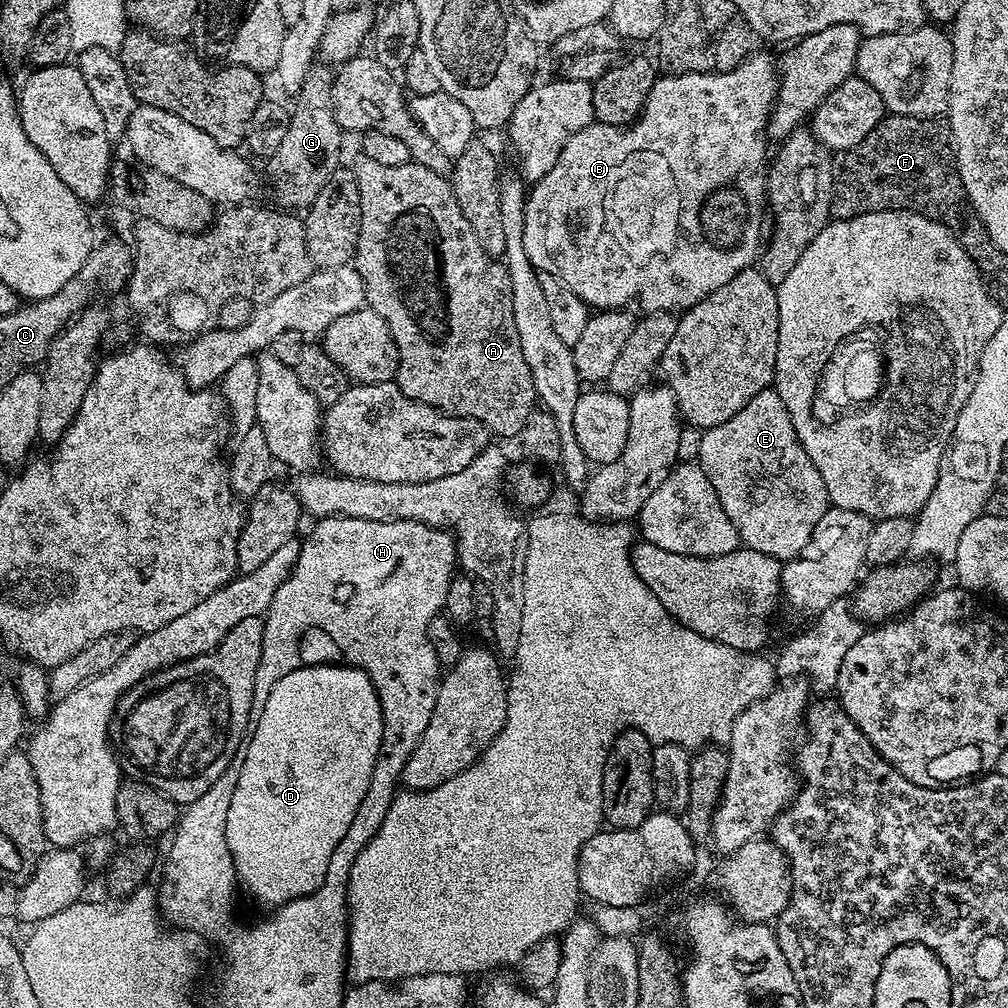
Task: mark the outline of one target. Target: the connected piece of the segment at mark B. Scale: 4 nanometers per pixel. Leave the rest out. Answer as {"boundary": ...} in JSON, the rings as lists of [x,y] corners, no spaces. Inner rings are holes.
{"boundary":[[[761,50],[753,54],[750,58],[746,58],[746,62],[742,62],[738,66],[734,66],[734,70],[726,70],[725,72],[678,72],[675,74],[661,75],[654,82],[654,86],[650,90],[650,94],[644,103],[644,111],[640,113],[640,117],[633,120],[627,126],[619,124],[601,124],[593,122],[587,124],[582,130],[578,130],[578,134],[574,134],[570,138],[570,142],[566,142],[566,146],[562,146],[562,154],[558,154],[558,162],[554,162],[554,166],[550,166],[542,179],[535,181],[531,185],[530,191],[527,193],[524,205],[524,233],[522,234],[522,242],[526,245],[526,256],[530,258],[532,265],[536,267],[539,273],[545,272],[554,278],[558,278],[562,284],[573,292],[578,298],[582,298],[582,302],[588,305],[592,310],[607,310],[610,308],[627,309],[628,304],[632,304],[637,300],[640,303],[640,312],[649,314],[652,312],[674,312],[679,313],[681,310],[693,308],[698,302],[702,302],[702,298],[706,298],[714,290],[718,290],[718,286],[726,286],[726,282],[730,282],[730,278],[734,278],[742,270],[753,267],[757,263],[758,257],[762,252],[762,241],[766,236],[766,173],[770,167],[770,148],[768,152],[769,137],[766,135],[768,130],[768,120],[772,117],[772,108],[776,104],[776,92],[780,88],[780,77],[778,75],[778,64],[767,50]]]}

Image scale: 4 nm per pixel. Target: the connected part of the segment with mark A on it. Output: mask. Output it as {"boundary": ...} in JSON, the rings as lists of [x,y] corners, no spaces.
{"boundary":[[[361,155],[354,169],[354,175],[358,182],[358,194],[360,195],[360,205],[362,206],[362,218],[360,219],[360,233],[358,234],[358,246],[354,257],[354,267],[358,270],[358,274],[362,278],[364,286],[364,299],[367,307],[373,308],[382,318],[382,322],[386,322],[386,326],[390,326],[390,334],[394,334],[394,342],[398,346],[398,370],[396,371],[395,384],[402,390],[402,394],[406,394],[406,398],[422,402],[426,406],[436,408],[439,412],[445,412],[447,416],[465,416],[471,420],[482,422],[488,427],[489,433],[493,437],[496,436],[512,436],[519,437],[522,426],[526,426],[526,418],[530,418],[530,414],[537,407],[538,397],[536,395],[536,387],[534,386],[534,378],[530,374],[530,366],[526,366],[526,358],[522,358],[522,342],[518,342],[518,326],[514,326],[514,298],[510,290],[510,274],[508,269],[497,257],[486,254],[486,250],[482,250],[482,245],[478,243],[478,238],[474,238],[474,230],[470,230],[470,222],[466,222],[466,214],[462,214],[462,209],[455,198],[454,190],[452,189],[449,177],[440,175],[434,170],[427,168],[424,165],[409,162],[402,166],[382,166],[379,162],[373,162],[371,158],[366,158]]]}

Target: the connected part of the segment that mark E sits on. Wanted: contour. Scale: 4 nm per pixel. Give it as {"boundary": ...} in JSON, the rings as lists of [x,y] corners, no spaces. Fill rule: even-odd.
{"boundary":[[[771,387],[754,394],[730,422],[704,432],[698,463],[710,478],[726,518],[734,522],[741,545],[778,561],[792,560],[802,551],[818,518],[830,507],[826,482],[810,462],[790,422],[786,402]]]}

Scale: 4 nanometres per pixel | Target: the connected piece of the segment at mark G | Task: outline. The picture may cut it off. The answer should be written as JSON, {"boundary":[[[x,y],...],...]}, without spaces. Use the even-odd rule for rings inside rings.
{"boundary":[[[315,62],[309,67],[305,81],[298,95],[295,97],[296,108],[290,112],[290,130],[286,130],[286,138],[282,138],[282,146],[273,156],[267,157],[268,180],[272,183],[272,192],[276,195],[275,203],[284,210],[307,210],[318,198],[318,190],[326,186],[330,177],[337,175],[340,164],[340,136],[342,129],[336,120],[335,110],[332,105],[332,85],[334,72],[327,63]]]}

